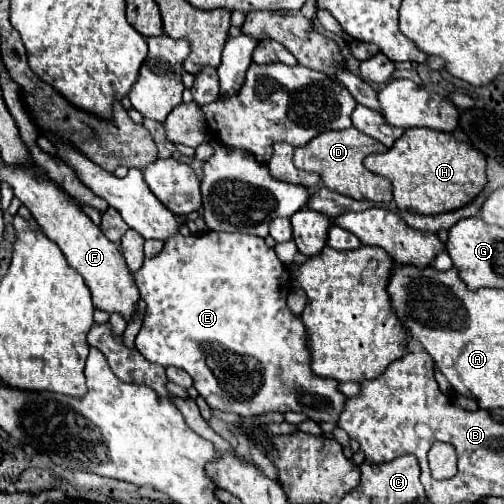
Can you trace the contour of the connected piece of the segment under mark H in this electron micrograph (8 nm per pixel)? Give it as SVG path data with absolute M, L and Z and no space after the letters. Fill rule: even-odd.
M407 128L405 134L383 154L365 158L365 166L393 184L393 200L399 210L415 214L443 214L469 204L487 184L487 158L455 140L449 132L431 128Z

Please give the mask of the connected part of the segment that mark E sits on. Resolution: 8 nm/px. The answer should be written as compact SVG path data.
M205 232L205 234L199 234L199 236L195 236L195 234L193 236L175 234L169 242L165 242L163 250L155 258L149 258L149 260L143 262L143 266L139 268L139 272L135 276L135 282L137 282L141 298L147 302L143 328L141 328L141 332L137 334L137 340L135 340L137 350L153 364L161 364L165 368L175 366L175 368L183 368L185 372L189 372L189 376L193 378L195 390L205 398L205 402L211 408L217 408L221 412L235 412L243 418L265 414L269 410L271 412L293 410L293 412L303 412L305 416L309 416L317 424L335 422L335 418L339 418L345 396L337 390L335 380L317 378L309 370L309 350L307 350L307 344L305 344L305 326L303 326L301 318L293 316L287 308L287 294L289 294L289 288L291 288L291 276L289 276L285 264L277 258L275 250L269 248L263 238L251 236L251 234L215 234L215 232Z

